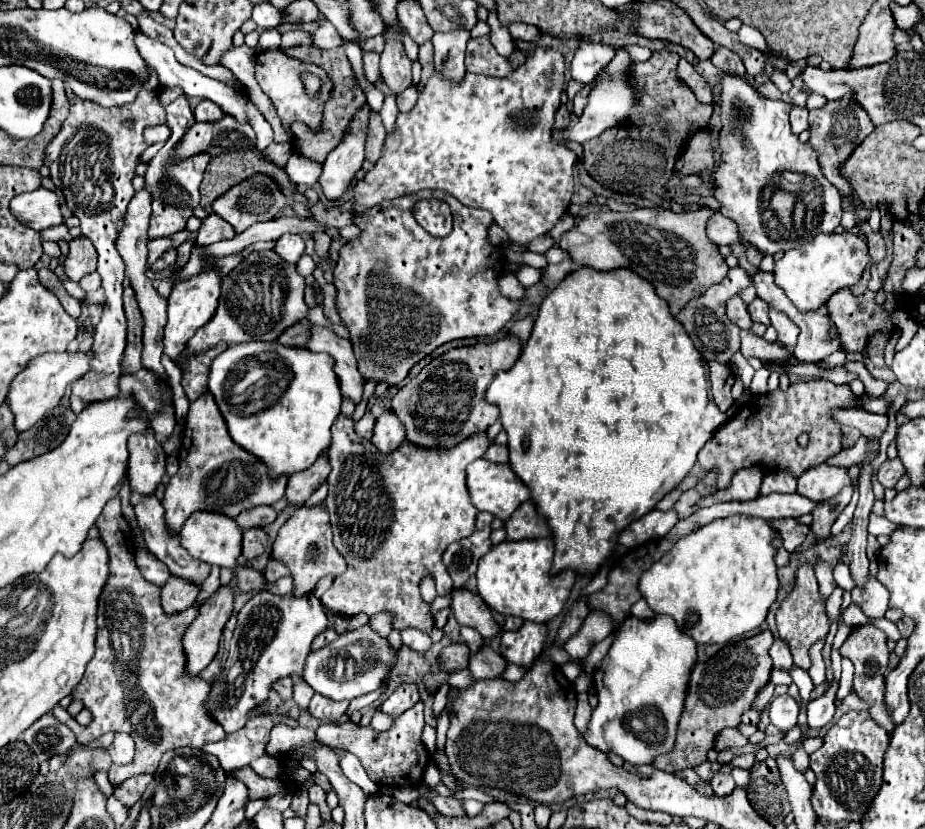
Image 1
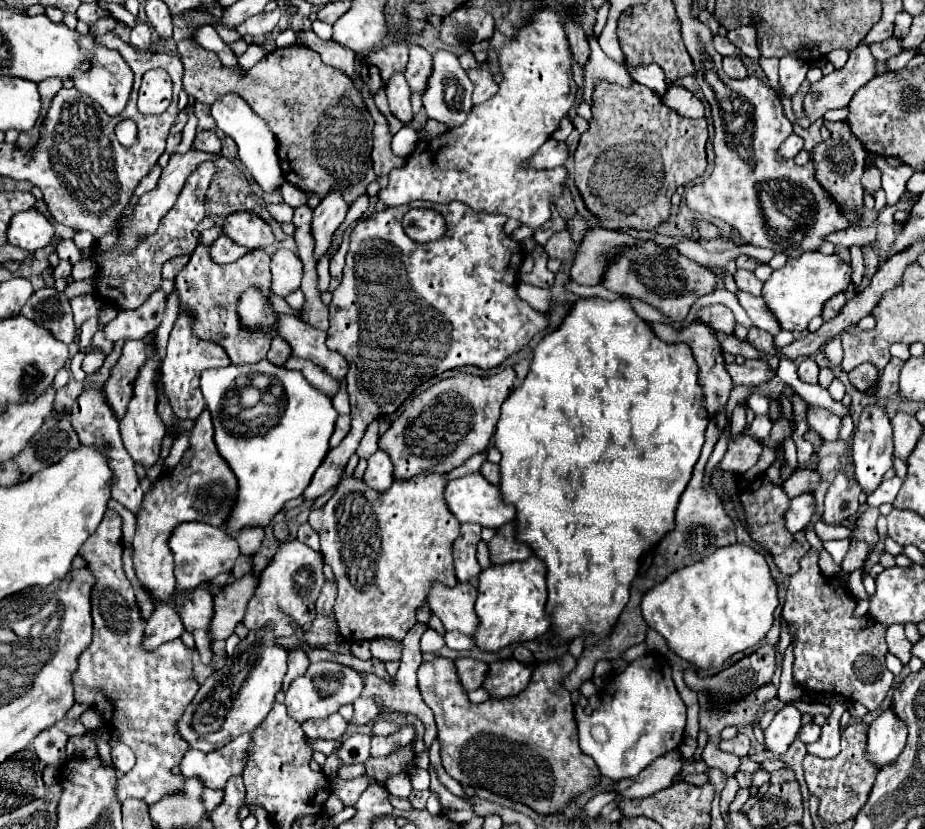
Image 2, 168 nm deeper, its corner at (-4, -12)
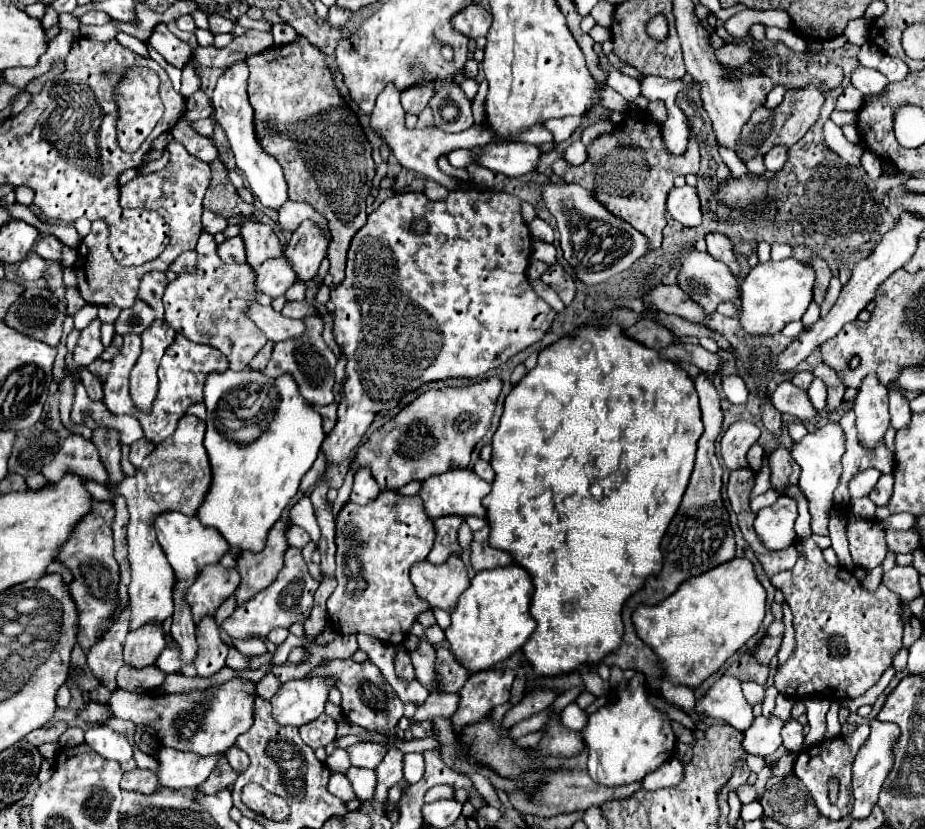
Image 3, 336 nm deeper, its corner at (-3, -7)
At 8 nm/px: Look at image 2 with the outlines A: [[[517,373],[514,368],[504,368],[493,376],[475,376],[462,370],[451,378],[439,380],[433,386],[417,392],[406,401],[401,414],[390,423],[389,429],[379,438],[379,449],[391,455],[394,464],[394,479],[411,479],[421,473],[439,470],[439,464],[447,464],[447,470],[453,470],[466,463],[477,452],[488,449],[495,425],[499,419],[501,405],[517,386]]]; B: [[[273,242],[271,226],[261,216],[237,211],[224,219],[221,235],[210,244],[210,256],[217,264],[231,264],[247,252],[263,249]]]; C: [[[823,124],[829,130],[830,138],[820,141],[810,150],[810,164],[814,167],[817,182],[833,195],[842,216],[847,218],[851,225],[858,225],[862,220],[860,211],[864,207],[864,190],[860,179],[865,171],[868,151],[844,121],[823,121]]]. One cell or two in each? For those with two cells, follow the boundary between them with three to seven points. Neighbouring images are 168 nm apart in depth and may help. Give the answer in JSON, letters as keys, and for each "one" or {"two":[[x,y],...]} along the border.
{"A":"one","B":{"two":[[222,233],[228,235],[249,250]]},"C":"one"}

